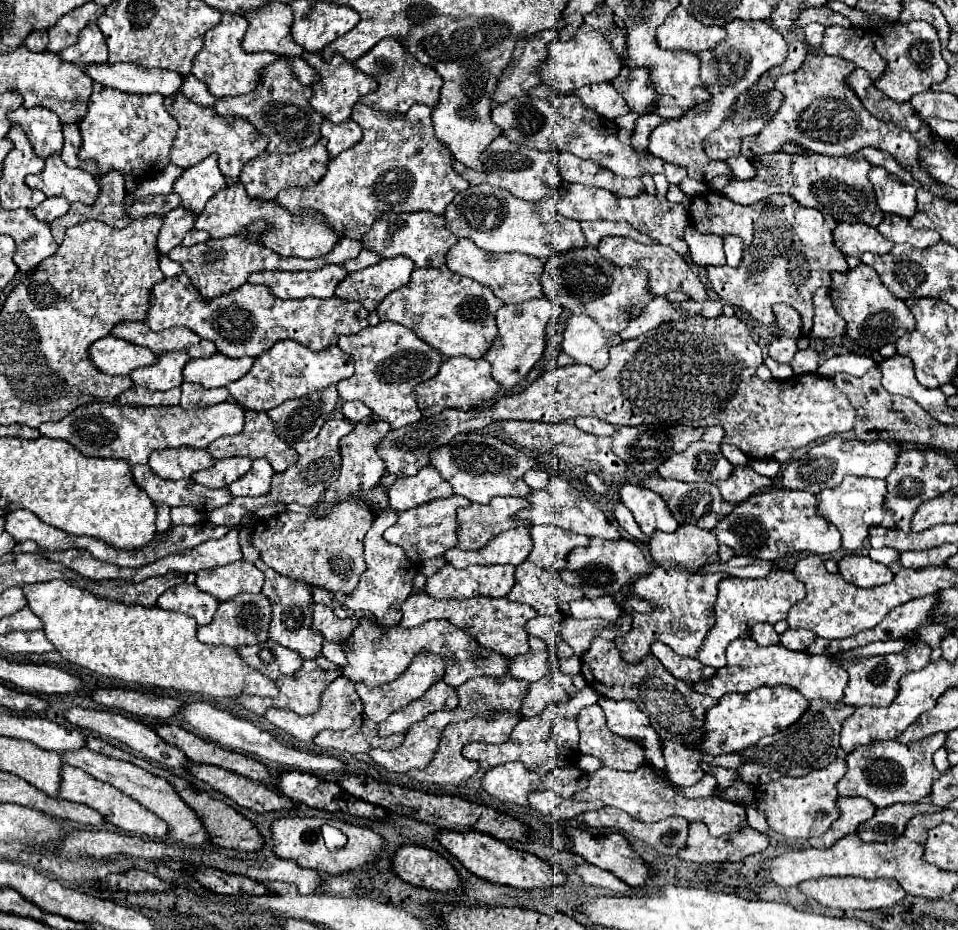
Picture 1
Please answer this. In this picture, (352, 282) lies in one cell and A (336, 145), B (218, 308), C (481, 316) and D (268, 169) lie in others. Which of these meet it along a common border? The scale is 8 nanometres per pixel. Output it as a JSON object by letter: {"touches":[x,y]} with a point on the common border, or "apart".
{"A":"apart","B":{"touches":[353,301]},"C":{"touches":[396,289]},"D":"apart"}

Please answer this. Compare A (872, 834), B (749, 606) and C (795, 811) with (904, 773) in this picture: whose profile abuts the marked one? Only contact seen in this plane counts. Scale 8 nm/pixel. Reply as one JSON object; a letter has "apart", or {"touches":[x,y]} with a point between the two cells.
{"A":{"touches":[896,803]},"B":"apart","C":{"touches":[841,776]}}

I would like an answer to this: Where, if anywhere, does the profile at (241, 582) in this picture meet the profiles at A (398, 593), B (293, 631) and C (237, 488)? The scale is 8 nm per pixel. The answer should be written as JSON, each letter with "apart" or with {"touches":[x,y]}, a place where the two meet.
{"A":"apart","B":{"touches":[262,574]},"C":"apart"}

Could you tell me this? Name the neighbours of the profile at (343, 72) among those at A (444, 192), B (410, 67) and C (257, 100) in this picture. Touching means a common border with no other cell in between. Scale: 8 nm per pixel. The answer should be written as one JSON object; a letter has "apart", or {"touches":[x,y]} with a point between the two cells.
{"A":{"touches":[352,110]},"B":{"touches":[370,76]},"C":{"touches":[313,106]}}

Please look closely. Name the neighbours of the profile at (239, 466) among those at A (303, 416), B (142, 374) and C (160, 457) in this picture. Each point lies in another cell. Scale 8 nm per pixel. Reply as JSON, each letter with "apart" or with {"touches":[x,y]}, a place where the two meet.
{"A":"apart","B":"apart","C":{"touches":[204,469]}}

